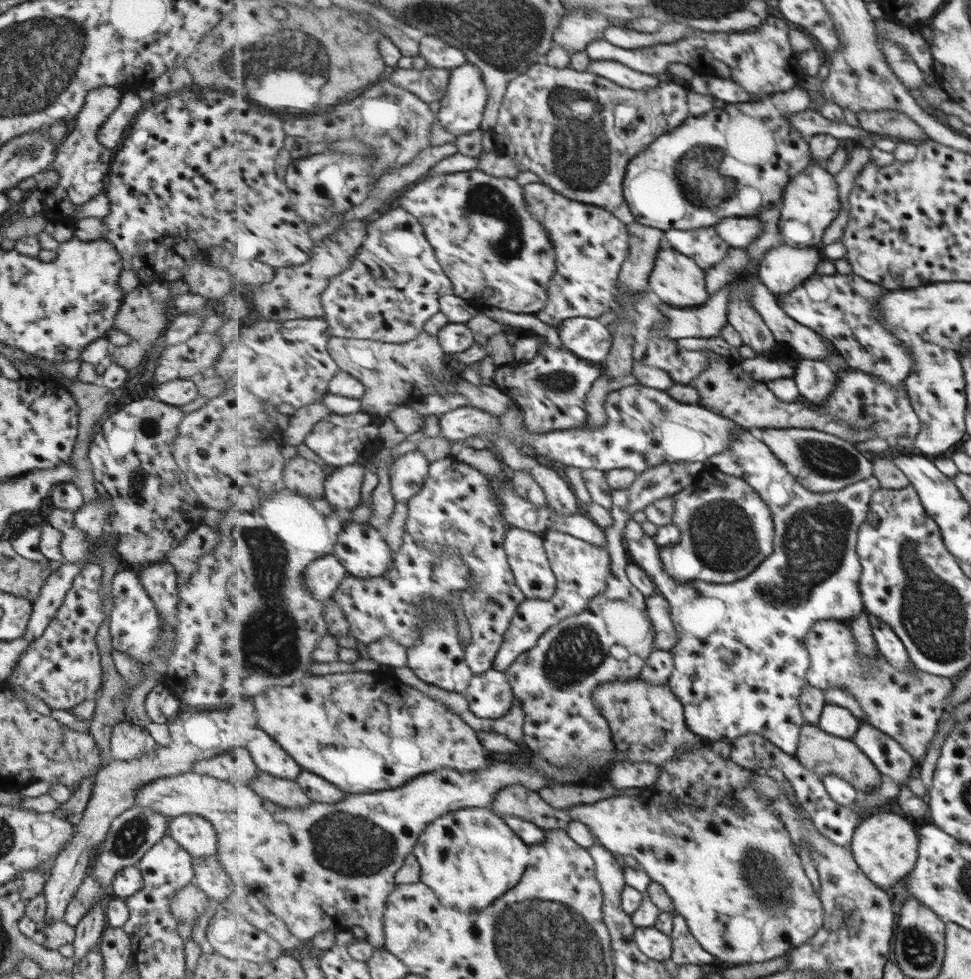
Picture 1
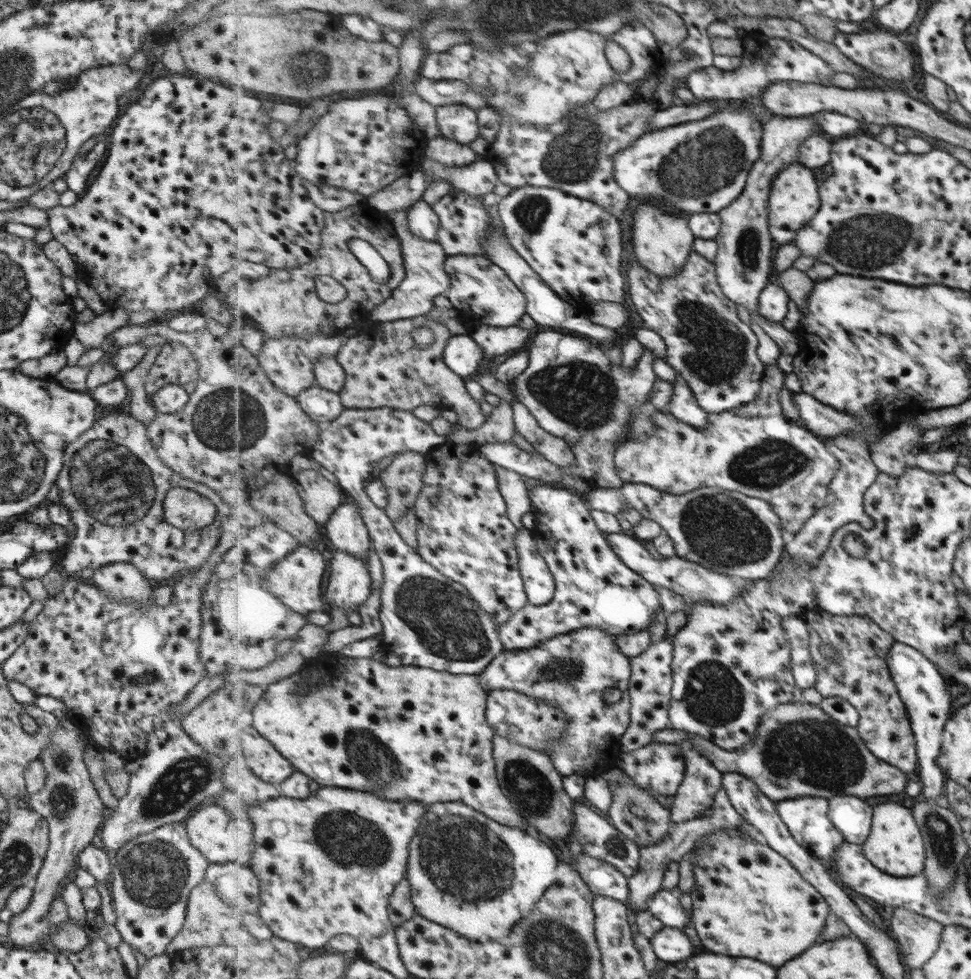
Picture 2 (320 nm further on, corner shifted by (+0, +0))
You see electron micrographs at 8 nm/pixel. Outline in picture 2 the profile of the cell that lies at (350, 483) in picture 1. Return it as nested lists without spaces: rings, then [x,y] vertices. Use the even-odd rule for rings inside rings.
[[[345,496],[344,503],[326,523],[326,534],[334,548],[339,548],[343,552],[351,552],[353,556],[367,559],[367,563],[369,563],[370,550],[373,547],[371,533],[368,525],[365,524],[359,505],[350,496]]]

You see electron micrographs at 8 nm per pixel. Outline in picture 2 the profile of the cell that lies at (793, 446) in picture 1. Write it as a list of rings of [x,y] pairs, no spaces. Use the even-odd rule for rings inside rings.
[[[766,366],[766,369],[764,382],[762,384],[761,398],[743,407],[732,408],[731,411],[708,413],[710,425],[706,429],[695,428],[683,422],[669,411],[665,413],[660,411],[655,418],[656,426],[658,427],[652,435],[646,436],[643,439],[631,439],[628,443],[616,449],[615,470],[617,470],[617,474],[625,480],[626,483],[653,485],[653,488],[661,489],[664,493],[685,494],[686,492],[696,491],[703,487],[717,487],[733,492],[741,492],[750,497],[761,498],[769,501],[769,504],[772,504],[772,507],[780,516],[781,524],[788,532],[793,534],[798,533],[805,526],[805,523],[827,504],[830,484],[832,480],[836,478],[836,472],[840,471],[841,462],[837,461],[836,454],[833,454],[832,450],[828,448],[825,440],[814,433],[812,429],[808,429],[800,420],[793,419],[784,412],[779,393],[785,389],[785,373],[779,366]]]

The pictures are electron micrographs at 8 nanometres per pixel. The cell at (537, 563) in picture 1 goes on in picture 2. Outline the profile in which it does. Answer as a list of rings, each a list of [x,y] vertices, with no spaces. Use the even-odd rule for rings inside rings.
[[[524,527],[518,530],[516,541],[529,604],[542,606],[552,603],[556,595],[556,577],[539,551],[539,540],[531,536],[531,529]]]

